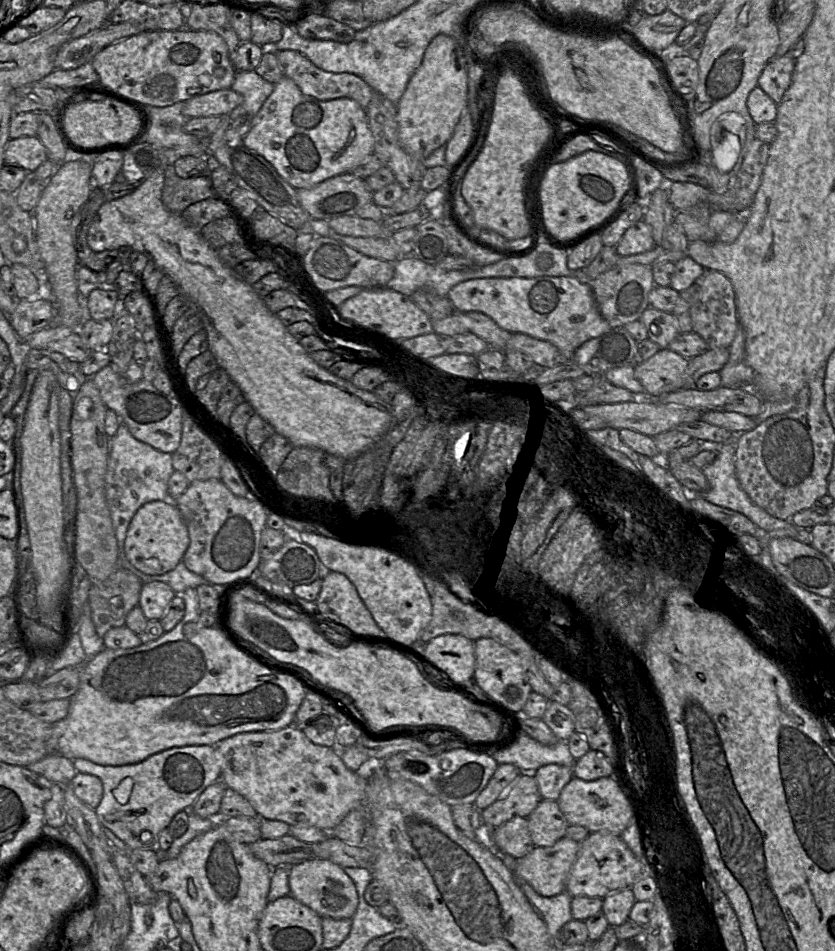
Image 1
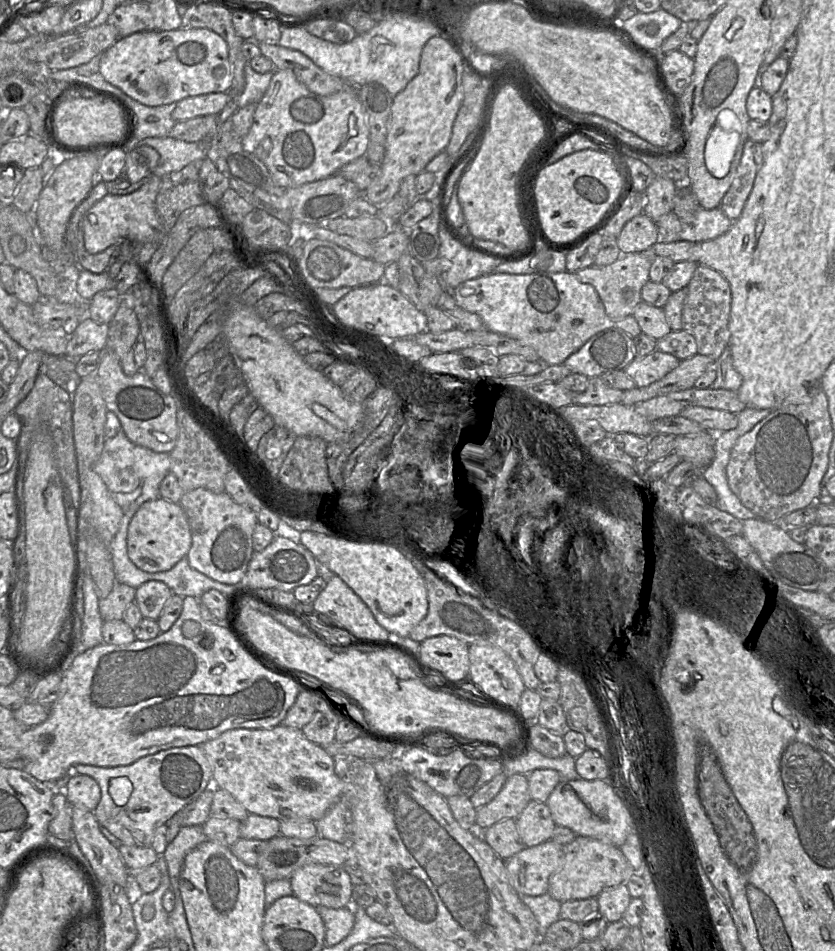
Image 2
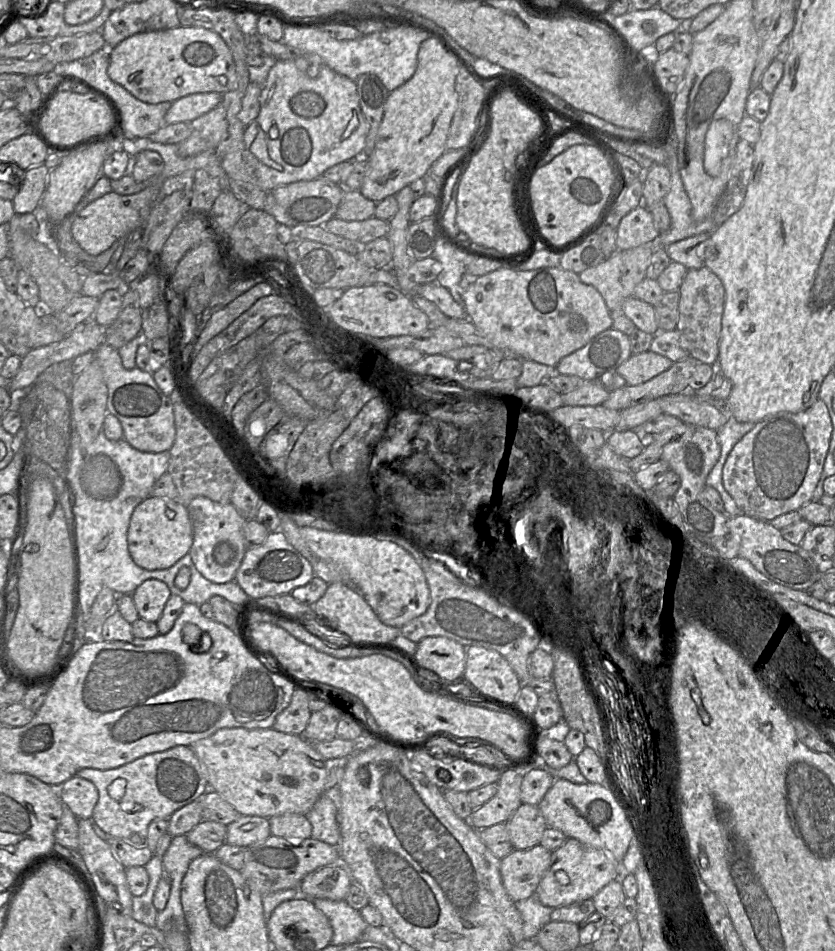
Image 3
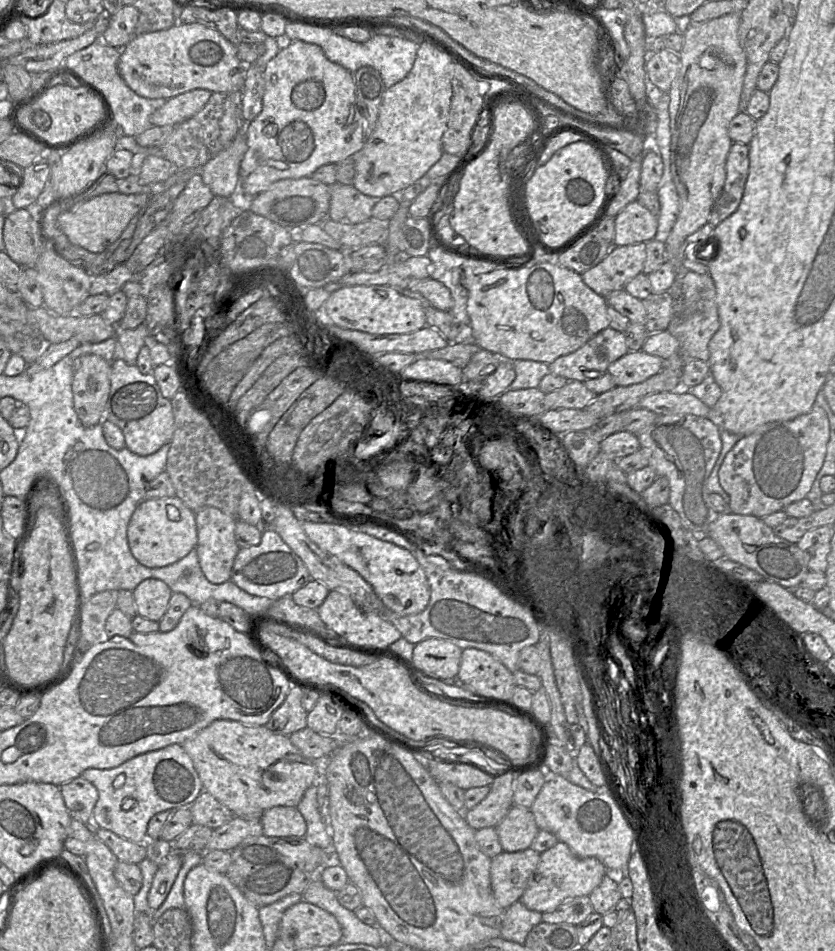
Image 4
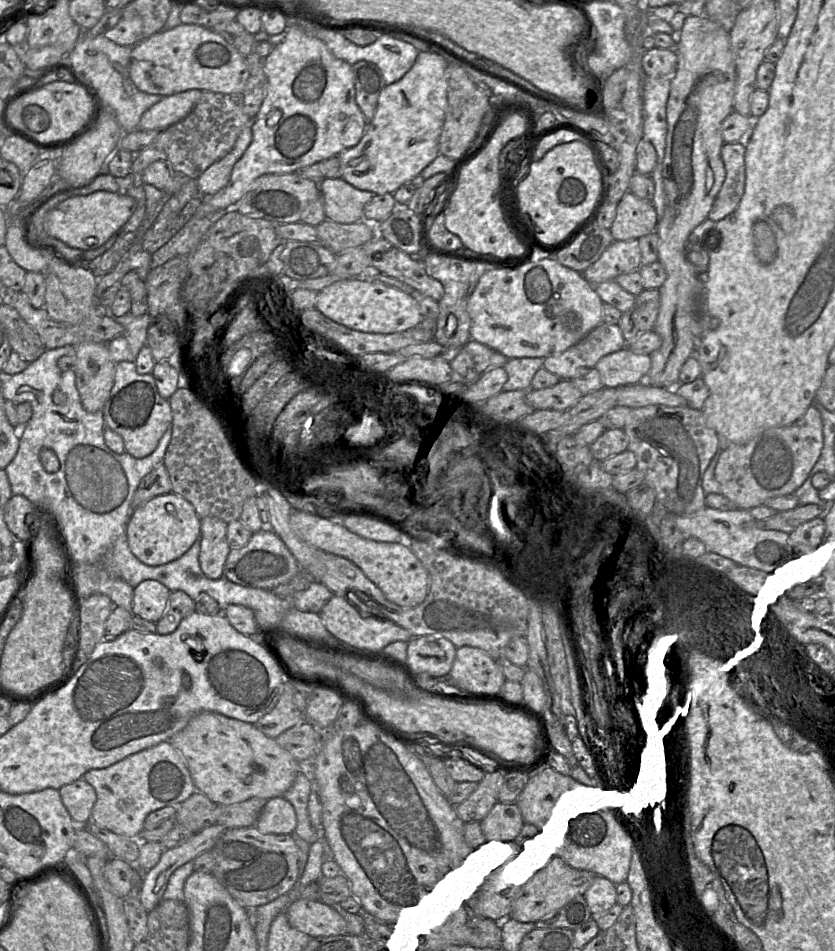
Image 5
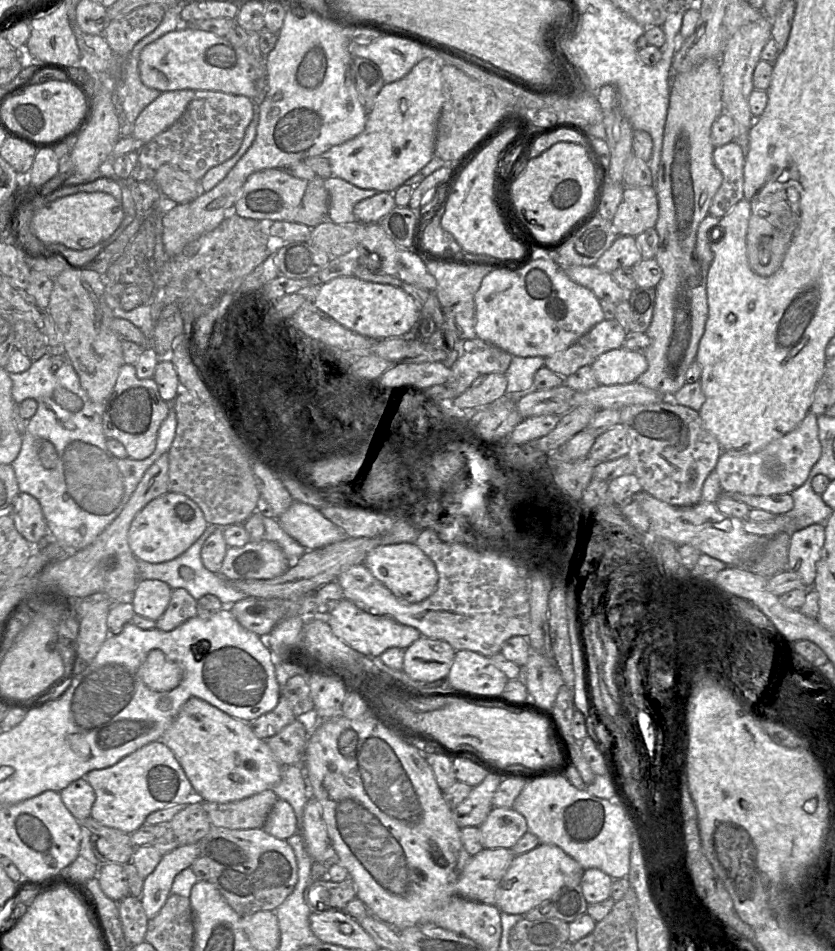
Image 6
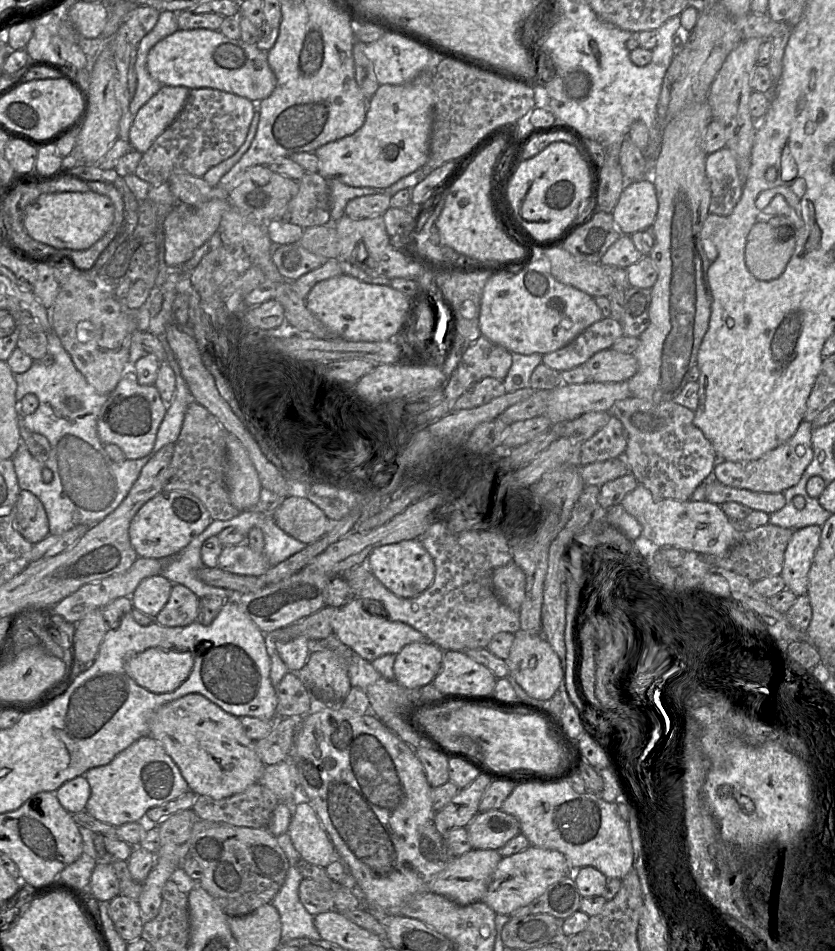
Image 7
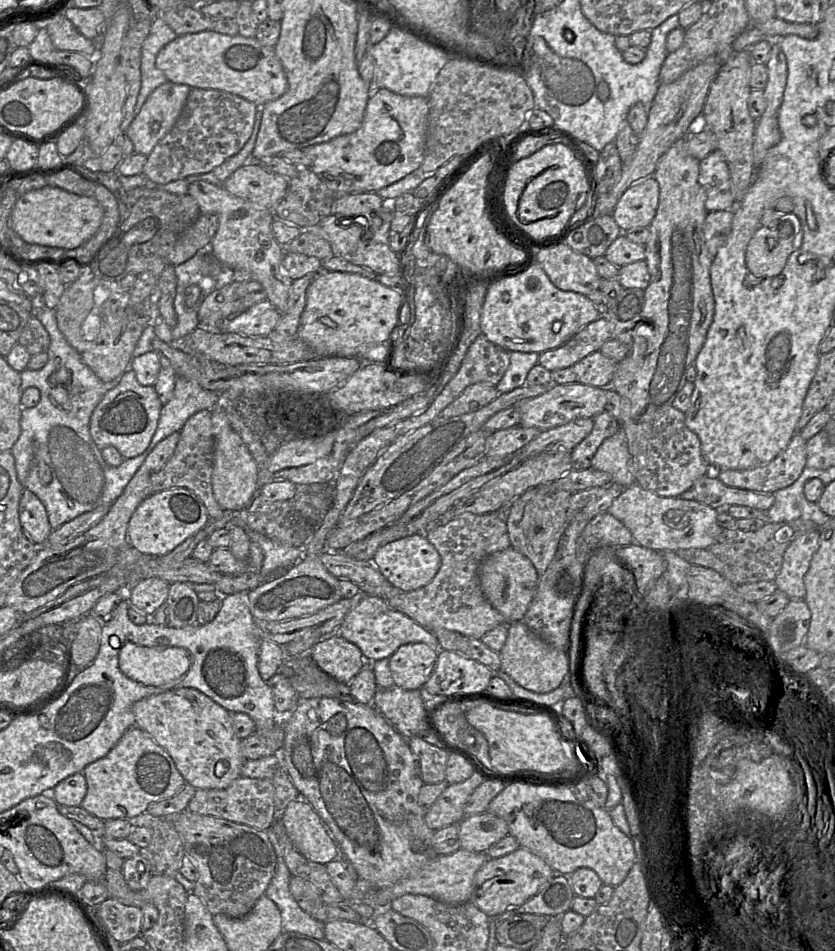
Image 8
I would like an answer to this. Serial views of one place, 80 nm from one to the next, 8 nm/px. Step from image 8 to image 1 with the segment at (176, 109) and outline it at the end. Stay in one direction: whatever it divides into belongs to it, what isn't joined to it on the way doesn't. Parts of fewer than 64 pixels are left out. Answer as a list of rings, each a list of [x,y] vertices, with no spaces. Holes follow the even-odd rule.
[[[232,88],[196,95],[185,101],[183,115],[191,118],[228,115],[244,97]]]

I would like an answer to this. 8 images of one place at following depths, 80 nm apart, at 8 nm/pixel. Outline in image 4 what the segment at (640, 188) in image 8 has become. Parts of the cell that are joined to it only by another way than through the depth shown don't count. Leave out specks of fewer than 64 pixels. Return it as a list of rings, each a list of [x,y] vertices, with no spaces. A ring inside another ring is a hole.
[[[635,200],[626,205],[615,217],[614,246],[633,245],[655,238],[658,217]]]

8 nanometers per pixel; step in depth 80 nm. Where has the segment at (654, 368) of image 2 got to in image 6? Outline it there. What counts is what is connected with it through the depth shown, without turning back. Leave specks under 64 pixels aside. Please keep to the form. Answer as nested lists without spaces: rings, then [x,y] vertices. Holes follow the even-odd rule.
[[[621,347],[601,354],[591,368],[598,383],[609,386],[636,382],[647,370],[648,362],[643,353]]]

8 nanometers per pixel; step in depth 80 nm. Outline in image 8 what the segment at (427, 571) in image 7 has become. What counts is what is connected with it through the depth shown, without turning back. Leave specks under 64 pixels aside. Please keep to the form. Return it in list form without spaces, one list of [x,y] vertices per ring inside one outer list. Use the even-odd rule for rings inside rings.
[[[422,534],[387,543],[376,551],[372,562],[392,585],[402,591],[414,591],[426,586],[441,567],[438,551]]]

